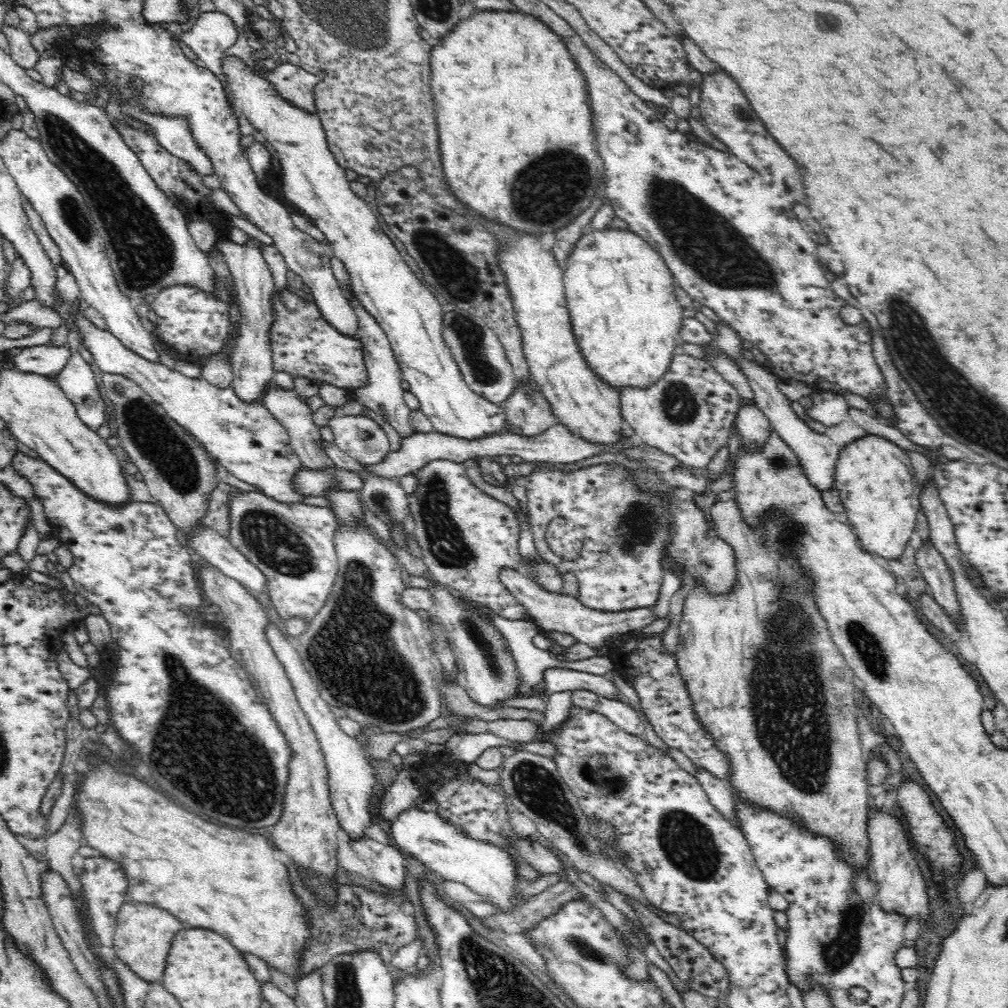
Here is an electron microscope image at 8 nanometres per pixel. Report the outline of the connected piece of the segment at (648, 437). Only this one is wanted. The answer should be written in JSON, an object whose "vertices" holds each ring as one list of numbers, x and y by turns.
{"vertices":[[686,353,674,355,674,360,670,368,663,374,661,379,658,379,651,387,645,389,626,387,619,390,620,395,620,408,621,417,626,421,635,433,635,437,639,442,644,445,656,448,658,451,664,452,665,454,671,455,677,459,680,463,690,464,691,466,699,466,699,468,706,468,714,454,716,454,716,448,720,444,720,440,727,440,730,436,730,431,734,430,734,424,736,424,735,416,740,400,742,399,739,394,735,391,735,388,727,381,722,378,722,375,705,359,697,359,696,357,690,356]]}

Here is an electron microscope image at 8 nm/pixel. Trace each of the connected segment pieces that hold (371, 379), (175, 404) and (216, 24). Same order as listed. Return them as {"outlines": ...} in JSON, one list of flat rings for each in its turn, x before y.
{"outlines":[[[348,295,349,306,356,313,357,325,359,326,359,341,363,350,363,362,365,363,368,382,360,388,354,390,355,406,369,408,376,414,381,414,388,424,398,432,402,439,411,436,416,431,410,425,411,409,406,405,403,399,403,393,406,388,403,387,403,377,401,368,393,355,393,350,383,328,376,322,376,319,362,306,362,303,354,296]],[[76,307,73,312,74,324,80,332,84,348,92,354,95,366,107,373,121,374,141,386,158,404,162,405,179,426,190,432,203,445,211,457,216,459,218,465,223,466,232,476,236,476,242,482,258,489,262,495,280,503,302,503,304,497,296,491,294,483,296,473,302,469,302,463,290,448,288,431,278,423,278,419,272,416,261,401,244,402,234,394,232,388,218,388,202,377,186,377,162,363,148,361,124,346,110,331,96,327,86,318,81,307]],[[202,12,198,21,189,31,181,34,180,39,191,48,204,66,210,69,218,79,222,78,219,70,219,54,236,42,238,32,234,22,224,13]]]}

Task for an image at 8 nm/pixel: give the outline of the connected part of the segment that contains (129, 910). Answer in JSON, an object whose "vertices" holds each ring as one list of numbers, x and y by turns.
{"vertices":[[127,900,120,905,120,910,116,914,116,928,112,940,116,958,136,977,146,982,160,982,161,976,164,976,167,952,173,936,185,927,167,911,137,901,133,903,130,904]]}

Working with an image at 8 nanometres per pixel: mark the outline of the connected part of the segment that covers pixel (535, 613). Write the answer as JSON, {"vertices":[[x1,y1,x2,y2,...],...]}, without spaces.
{"vertices":[[510,568,498,572,501,583,509,593,527,610,531,620,544,631,556,630,566,632,576,638,578,642,597,649,603,648,603,642,618,633,638,633,642,627,652,623,657,617,651,608,626,609,625,611,600,611,584,606,576,597,567,594,556,594,539,587,525,573,516,572]]}

